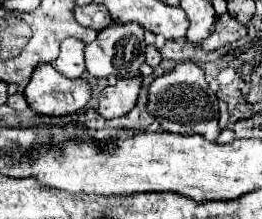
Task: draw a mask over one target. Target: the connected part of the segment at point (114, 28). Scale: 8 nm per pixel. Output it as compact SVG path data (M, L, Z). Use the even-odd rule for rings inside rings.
M110 24L108 28L98 32L94 42L86 44L86 50L84 50L86 70L94 78L108 78L108 76L134 78L134 76L140 76L138 68L144 62L144 52L146 52L144 28L140 24L124 24L124 26Z

